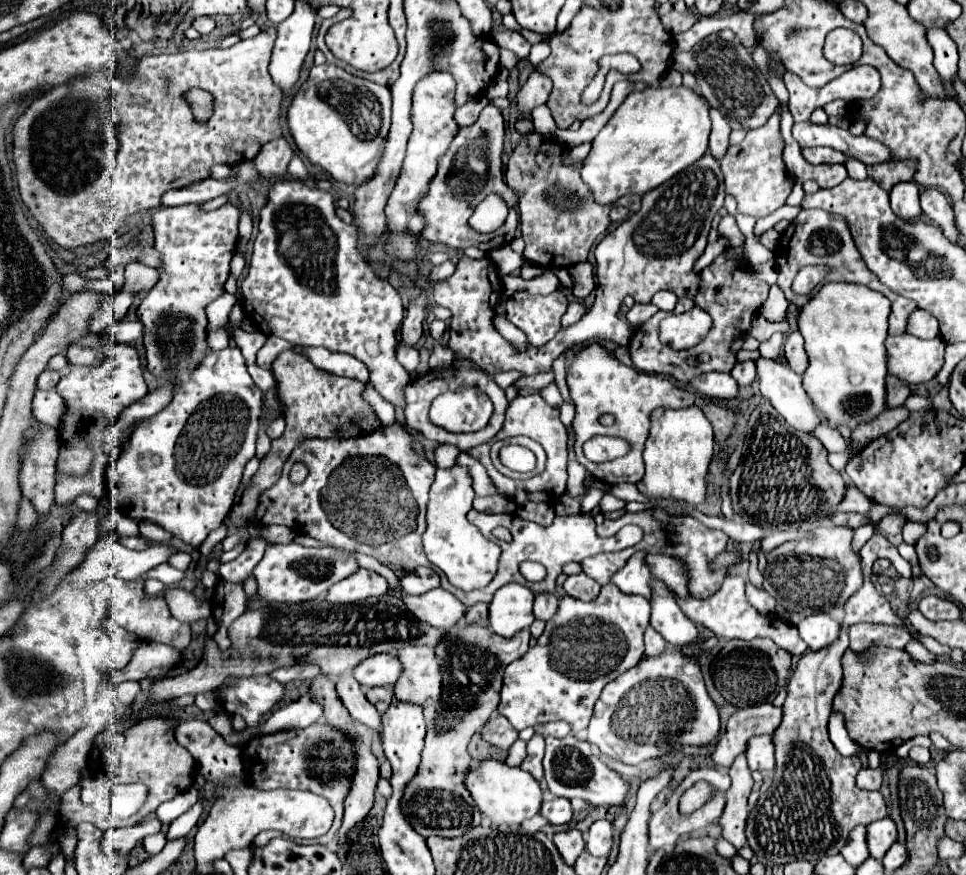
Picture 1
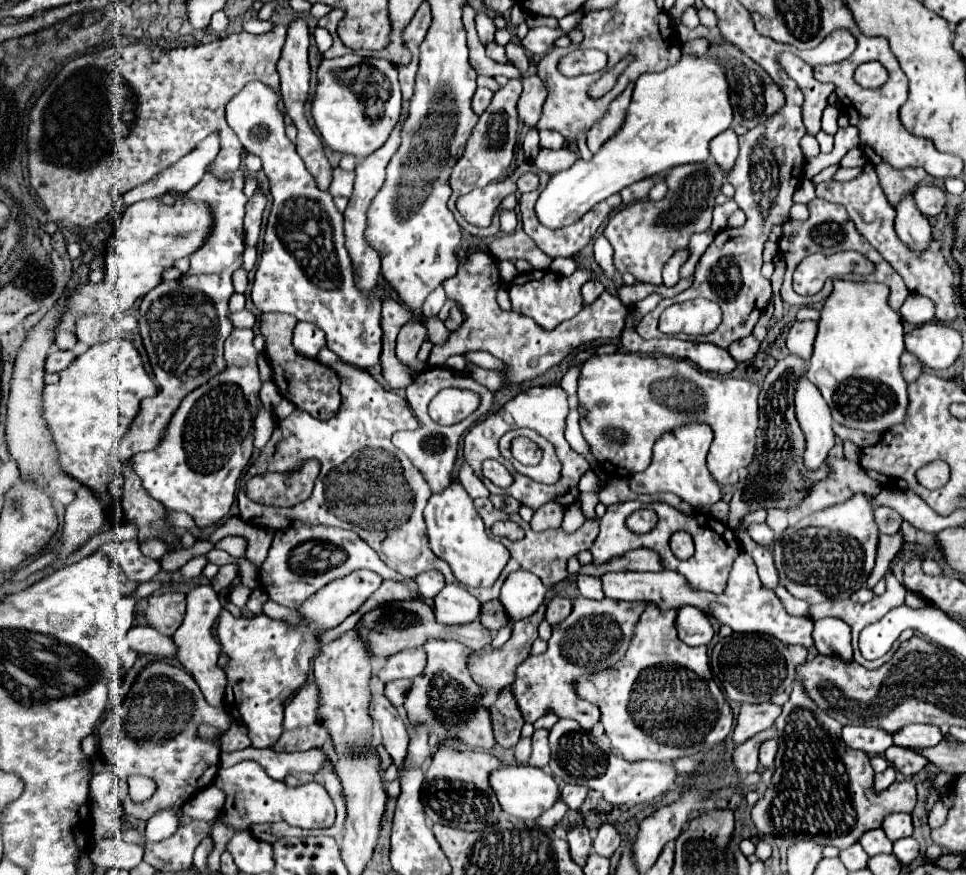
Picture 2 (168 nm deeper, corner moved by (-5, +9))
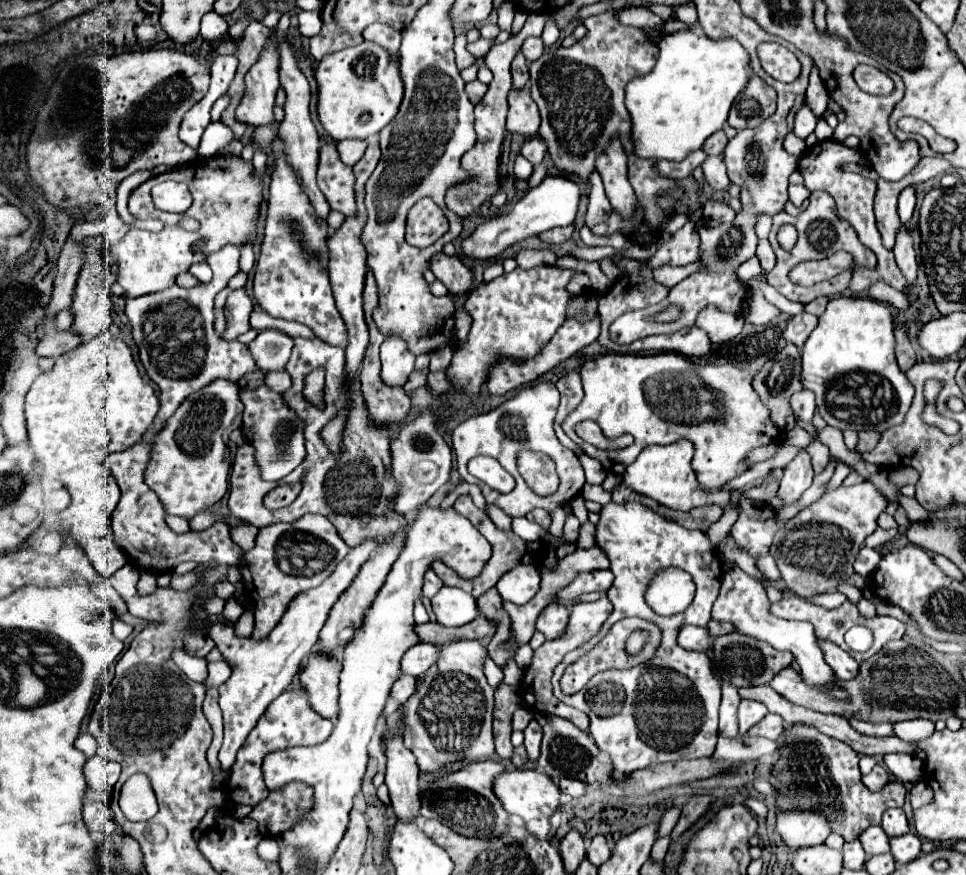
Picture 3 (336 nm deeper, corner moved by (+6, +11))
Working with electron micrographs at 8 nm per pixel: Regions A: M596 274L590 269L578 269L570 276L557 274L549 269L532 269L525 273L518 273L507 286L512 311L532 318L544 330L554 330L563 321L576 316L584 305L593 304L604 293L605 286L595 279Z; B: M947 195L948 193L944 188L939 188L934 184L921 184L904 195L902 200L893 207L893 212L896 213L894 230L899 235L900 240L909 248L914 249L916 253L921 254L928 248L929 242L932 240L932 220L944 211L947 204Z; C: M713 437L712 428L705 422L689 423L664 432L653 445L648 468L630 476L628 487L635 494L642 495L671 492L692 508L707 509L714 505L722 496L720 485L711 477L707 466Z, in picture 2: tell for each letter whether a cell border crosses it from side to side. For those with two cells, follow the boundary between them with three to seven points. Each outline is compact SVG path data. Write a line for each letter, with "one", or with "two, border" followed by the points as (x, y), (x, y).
A: two, border (594, 278), (588, 280), (579, 290), (584, 304)
B: two, border (915, 189), (914, 202), (916, 206), (931, 220)
C: one

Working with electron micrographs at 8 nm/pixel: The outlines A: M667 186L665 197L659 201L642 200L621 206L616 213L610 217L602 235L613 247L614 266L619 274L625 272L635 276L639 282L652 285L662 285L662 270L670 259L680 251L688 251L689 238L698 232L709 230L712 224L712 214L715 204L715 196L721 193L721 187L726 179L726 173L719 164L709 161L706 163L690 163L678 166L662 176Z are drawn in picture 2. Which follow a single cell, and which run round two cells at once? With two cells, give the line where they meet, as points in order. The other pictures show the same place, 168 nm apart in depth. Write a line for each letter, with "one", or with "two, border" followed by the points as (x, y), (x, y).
A: one

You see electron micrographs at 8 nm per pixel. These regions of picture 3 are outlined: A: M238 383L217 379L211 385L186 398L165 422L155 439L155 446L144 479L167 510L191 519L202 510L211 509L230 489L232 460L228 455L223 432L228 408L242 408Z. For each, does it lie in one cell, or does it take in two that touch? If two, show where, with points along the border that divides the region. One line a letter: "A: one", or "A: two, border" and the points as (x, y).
A: one

